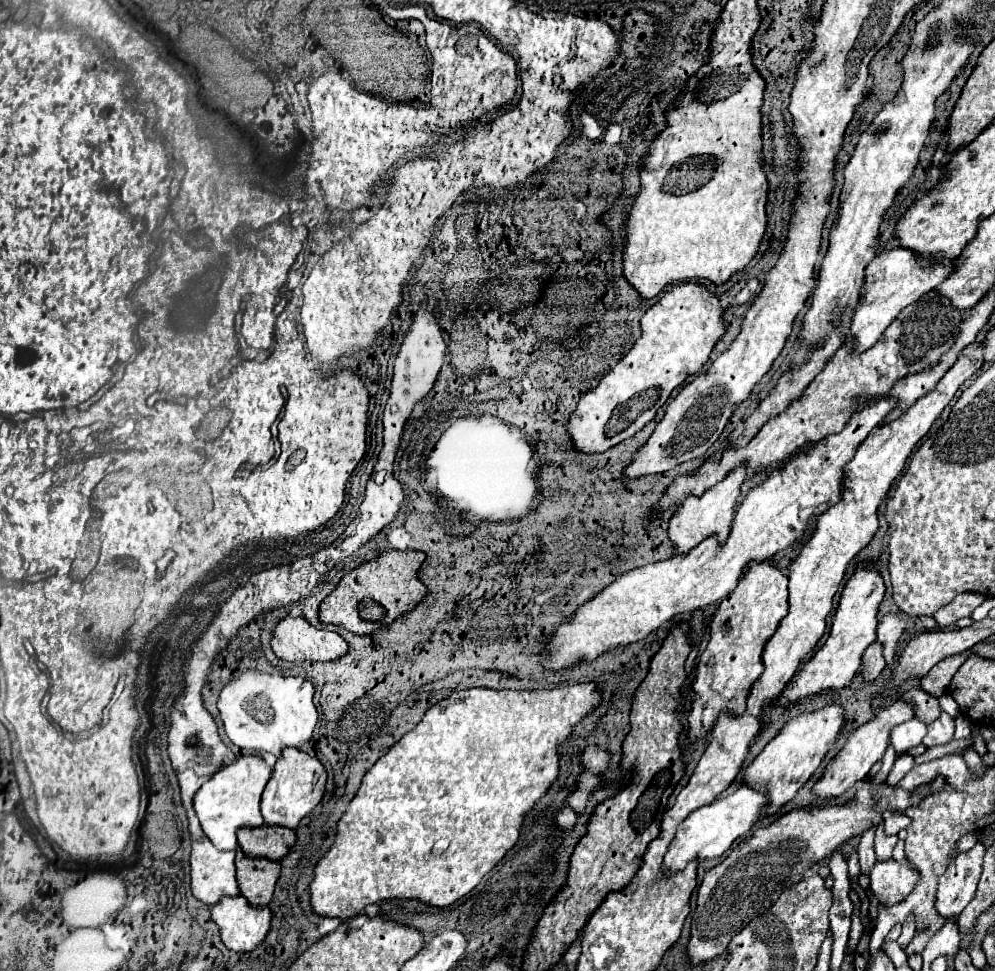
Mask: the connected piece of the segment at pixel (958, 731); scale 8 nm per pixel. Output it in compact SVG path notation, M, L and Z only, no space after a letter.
M960 715L959 717L956 718L955 735L954 735L955 740L963 739L971 734L971 728L969 722L971 724L971 721L965 715Z

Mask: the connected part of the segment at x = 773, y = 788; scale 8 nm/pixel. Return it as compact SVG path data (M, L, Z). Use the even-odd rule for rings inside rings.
M827 705L813 713L801 713L781 727L781 731L765 745L765 749L757 755L757 759L745 769L743 781L753 787L765 787L769 791L769 811L767 815L777 813L787 801L795 797L795 793L809 781L809 777L817 771L823 757L835 745L839 731L845 723L845 709L841 705Z

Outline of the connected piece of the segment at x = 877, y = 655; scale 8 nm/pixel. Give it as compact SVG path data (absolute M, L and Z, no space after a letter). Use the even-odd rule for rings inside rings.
M875 641L873 645L867 647L863 655L863 665L861 665L861 675L865 681L875 681L879 673L885 669L885 659L881 653L881 645Z

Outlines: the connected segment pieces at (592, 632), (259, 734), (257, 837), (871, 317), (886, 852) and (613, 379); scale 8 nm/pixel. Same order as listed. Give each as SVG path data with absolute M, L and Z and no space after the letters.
M883 397L869 407L863 407L857 415L853 415L841 433L827 435L821 441L805 445L789 461L785 461L781 469L773 469L767 481L753 487L743 499L727 543L719 543L717 535L711 535L693 547L693 551L687 555L675 555L665 561L637 567L605 587L599 595L595 595L595 599L585 601L575 611L573 619L561 623L561 627L551 637L551 657L543 665L557 671L573 665L577 659L595 659L603 651L617 645L641 641L679 613L703 609L709 603L721 601L737 587L737 581L749 559L763 561L787 549L803 537L811 521L815 521L841 499L845 465L853 459L857 447L865 441L865 435L869 435L869 431L881 423L895 405L895 399Z
M247 671L231 679L219 695L219 713L227 737L243 749L257 749L281 757L285 747L301 749L313 737L317 709L313 705L313 685L305 677L283 677Z
M257 827L241 829L237 833L239 847L247 857L265 857L271 861L281 861L289 849L295 845L297 835L285 827Z
M895 247L889 251L881 251L865 269L865 285L861 291L861 303L851 321L851 337L857 343L857 351L865 351L873 343L877 343L881 333L891 325L891 321L901 313L901 309L917 301L927 291L935 289L951 273L953 273L953 261L943 259L927 267L921 263L921 259L917 259L915 251L911 249Z
M883 825L875 827L875 855L877 861L893 859L893 849L897 845L897 837L889 837L883 833Z
M683 283L667 291L641 319L641 337L631 347L631 351L599 381L599 385L585 393L577 405L577 411L571 415L567 423L567 431L575 443L575 447L583 453L601 453L617 443L633 437L641 427L645 427L651 419L655 419L657 411L669 399L671 391L685 383L689 375L695 375L709 359L715 343L727 333L727 323L723 317L725 309L721 309L719 299L697 283Z

